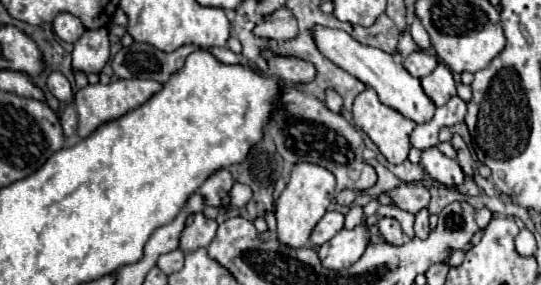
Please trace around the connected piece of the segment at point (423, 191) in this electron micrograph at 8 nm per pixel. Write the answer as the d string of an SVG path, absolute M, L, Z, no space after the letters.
M406 183L402 187L392 189L388 195L394 205L398 205L400 209L410 211L410 213L418 213L420 209L424 209L430 203L428 189L418 183Z

